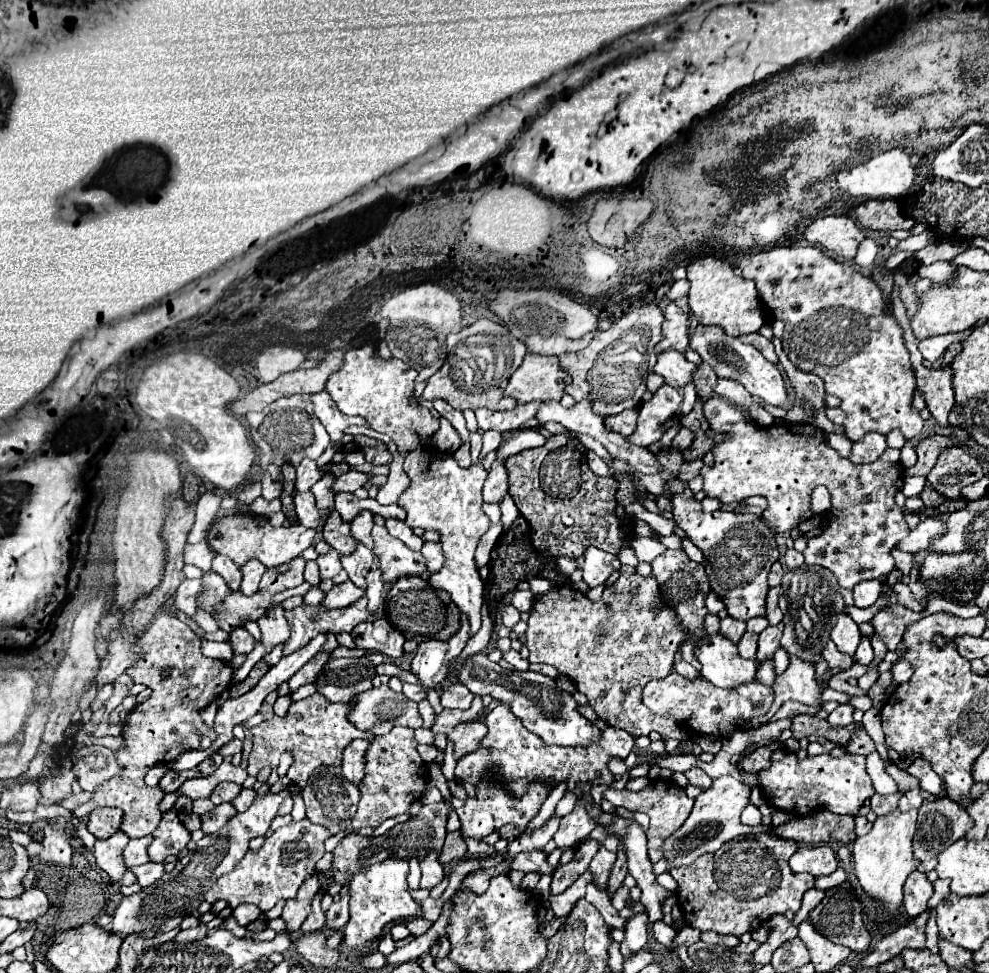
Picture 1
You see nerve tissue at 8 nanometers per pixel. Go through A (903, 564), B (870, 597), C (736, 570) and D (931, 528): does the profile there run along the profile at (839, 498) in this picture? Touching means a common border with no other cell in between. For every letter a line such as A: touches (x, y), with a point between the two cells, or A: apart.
A: touches (892, 557)
B: touches (867, 579)
C: touches (767, 525)
D: touches (903, 538)

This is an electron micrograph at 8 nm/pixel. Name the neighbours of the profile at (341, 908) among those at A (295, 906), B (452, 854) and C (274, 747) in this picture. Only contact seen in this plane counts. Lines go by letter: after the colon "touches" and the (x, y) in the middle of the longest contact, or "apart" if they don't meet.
A: apart
B: apart
C: apart

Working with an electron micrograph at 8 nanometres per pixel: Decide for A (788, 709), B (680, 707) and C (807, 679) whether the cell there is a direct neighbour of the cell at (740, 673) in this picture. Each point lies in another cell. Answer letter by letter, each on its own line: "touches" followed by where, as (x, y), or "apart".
A: apart
B: touches (725, 688)
C: apart

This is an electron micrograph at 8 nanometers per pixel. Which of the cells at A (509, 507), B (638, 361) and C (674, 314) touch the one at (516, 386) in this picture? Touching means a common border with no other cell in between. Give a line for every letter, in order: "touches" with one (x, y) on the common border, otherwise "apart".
A: apart
B: touches (566, 374)
C: apart

